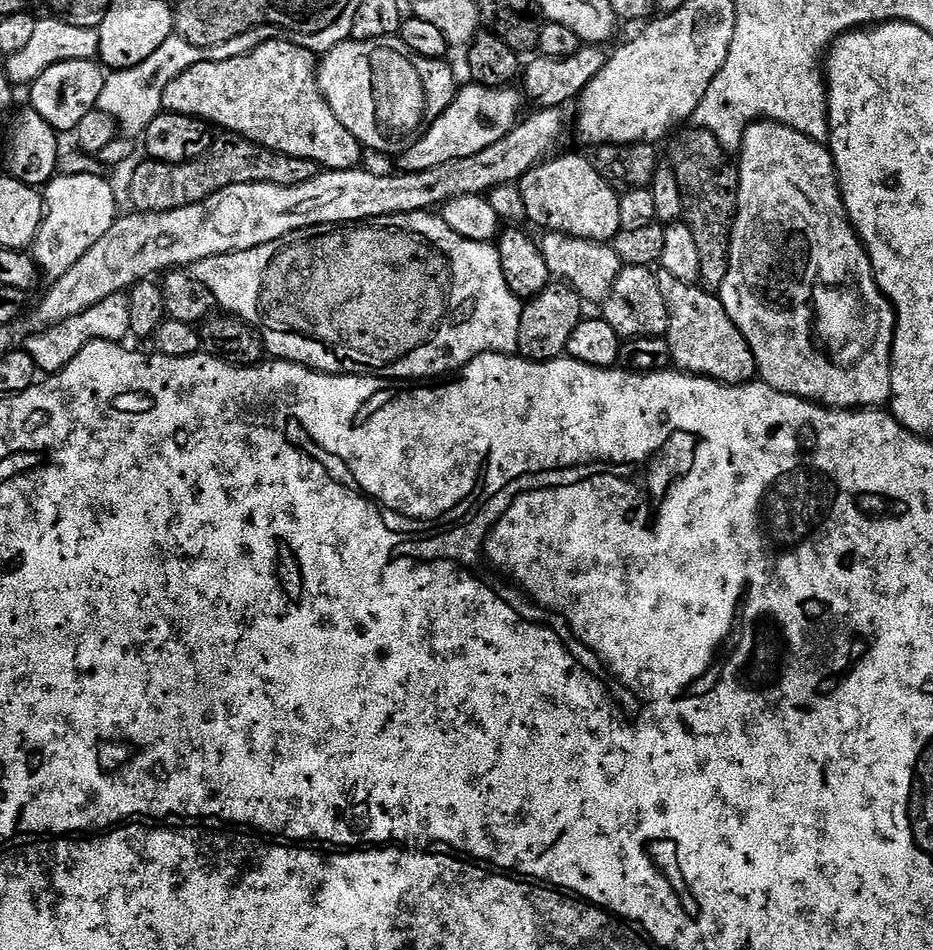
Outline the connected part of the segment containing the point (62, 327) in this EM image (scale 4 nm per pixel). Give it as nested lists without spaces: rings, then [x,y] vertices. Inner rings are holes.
[[[113,298],[98,302],[90,310],[86,310],[77,316],[71,316],[61,324],[45,327],[44,332],[38,332],[22,344],[23,351],[28,352],[34,358],[37,369],[44,374],[60,372],[79,354],[92,340],[111,340],[124,342],[129,339],[132,330],[132,306],[127,299]]]

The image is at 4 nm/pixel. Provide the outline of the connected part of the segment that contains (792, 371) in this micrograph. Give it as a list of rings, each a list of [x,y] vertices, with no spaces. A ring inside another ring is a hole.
[[[757,122],[748,125],[748,131],[744,134],[744,142],[738,153],[738,167],[740,189],[738,190],[736,221],[732,227],[726,278],[718,290],[718,295],[722,306],[726,306],[726,314],[730,314],[734,326],[738,326],[738,330],[746,338],[754,354],[759,379],[774,390],[797,396],[803,400],[810,400],[813,404],[823,404],[825,408],[876,410],[887,405],[892,398],[892,339],[896,337],[896,314],[892,301],[876,285],[876,275],[872,273],[868,252],[848,220],[848,211],[844,205],[844,199],[840,196],[840,183],[836,180],[836,167],[832,164],[831,151],[821,141],[811,140],[806,134],[785,124]],[[822,292],[842,292],[842,294],[852,296],[856,316],[820,316],[818,296]]]

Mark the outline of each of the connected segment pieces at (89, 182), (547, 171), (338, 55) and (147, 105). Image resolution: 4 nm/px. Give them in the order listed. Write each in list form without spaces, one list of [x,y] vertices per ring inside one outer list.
[[[58,174],[45,187],[45,218],[32,247],[41,273],[57,280],[70,271],[90,247],[116,223],[120,210],[111,184],[94,174]]]
[[[560,156],[557,160],[545,159],[529,169],[518,181],[525,202],[525,214],[529,221],[536,223],[540,230],[561,232],[567,236],[577,236],[593,240],[599,244],[607,244],[620,232],[618,206],[620,196],[617,189],[606,179],[603,172],[596,167],[591,159],[584,156]]]
[[[399,35],[378,38],[377,40],[353,40],[342,41],[328,52],[323,53],[318,64],[320,89],[338,122],[354,134],[354,138],[365,149],[373,148],[376,152],[385,152],[392,158],[399,157],[408,145],[412,144],[412,138],[421,139],[438,122],[440,116],[430,116],[430,98],[426,92],[424,78],[416,66],[418,54],[406,46],[406,42],[400,40]]]
[[[268,25],[264,32],[258,27],[252,28],[252,36],[247,34],[232,38],[227,43],[220,43],[218,47],[202,49],[186,42],[180,36],[173,34],[144,62],[136,67],[111,71],[104,80],[102,94],[99,95],[97,107],[104,113],[116,119],[121,133],[130,140],[139,139],[148,129],[150,122],[163,111],[162,94],[165,88],[190,66],[198,65],[204,60],[228,61],[230,58],[240,57],[242,54],[254,51],[258,46],[277,37],[277,29]]]

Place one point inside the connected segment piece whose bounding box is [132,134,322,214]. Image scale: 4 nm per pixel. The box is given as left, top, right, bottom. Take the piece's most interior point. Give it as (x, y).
(157, 186)

